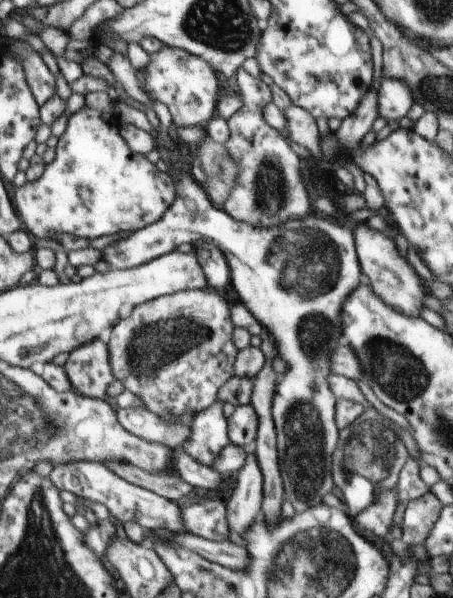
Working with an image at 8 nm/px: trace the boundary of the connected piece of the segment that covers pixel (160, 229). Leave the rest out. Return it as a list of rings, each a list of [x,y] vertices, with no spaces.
[[[154,132],[159,142],[173,140],[175,150],[169,152],[158,148],[161,159],[169,166],[168,173],[173,174],[177,187],[177,198],[172,202],[159,221],[152,225],[134,231],[133,234],[101,249],[107,266],[113,269],[128,269],[144,265],[154,258],[167,254],[179,244],[195,244],[197,241],[214,244],[225,255],[230,268],[230,283],[233,284],[247,310],[262,324],[267,334],[273,336],[278,354],[288,364],[285,373],[280,374],[273,394],[272,416],[276,428],[277,450],[281,478],[284,484],[284,499],[291,502],[295,512],[305,512],[312,506],[323,505],[323,496],[332,492],[335,487],[331,458],[337,448],[337,426],[335,426],[335,396],[329,392],[327,376],[330,364],[328,362],[336,346],[344,343],[343,328],[341,328],[341,308],[353,290],[362,283],[363,268],[360,266],[359,255],[356,252],[355,235],[349,228],[343,228],[335,220],[331,220],[322,212],[305,214],[303,218],[295,218],[271,228],[255,228],[251,224],[237,220],[217,207],[205,188],[201,187],[191,176],[183,172],[179,162],[177,139],[172,133],[163,139]]]

